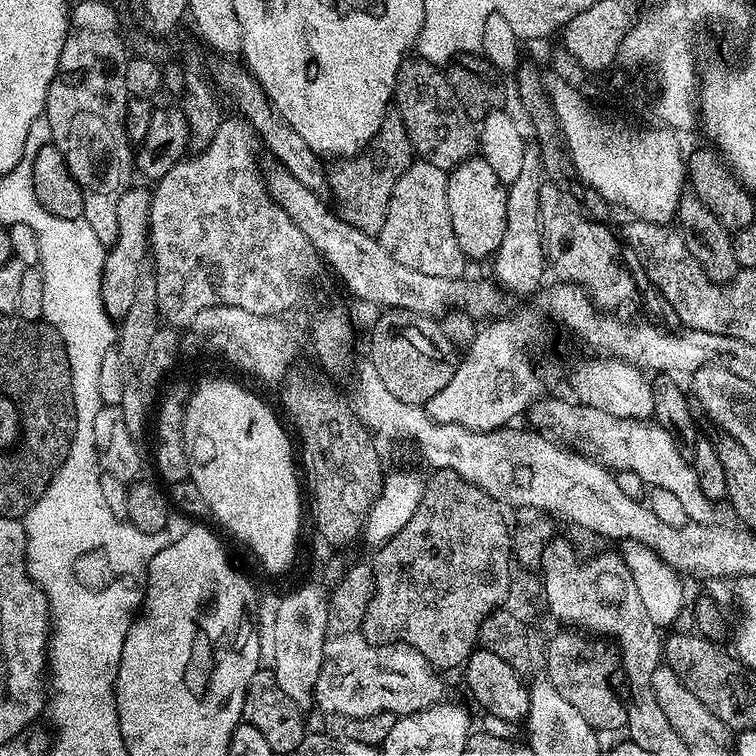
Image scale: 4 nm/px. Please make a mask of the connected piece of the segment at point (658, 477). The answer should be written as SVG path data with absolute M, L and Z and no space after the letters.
M541 399L535 405L534 412L540 415L547 431L557 441L571 446L575 451L599 461L605 468L617 473L633 472L649 489L661 488L670 490L682 501L689 521L698 524L710 524L717 519L717 505L706 494L702 494L702 486L698 484L698 474L689 460L682 458L678 446L674 446L674 438L666 434L658 424L647 420L631 420L630 418L614 418L614 414L606 414L597 408L587 408L584 404L564 400Z

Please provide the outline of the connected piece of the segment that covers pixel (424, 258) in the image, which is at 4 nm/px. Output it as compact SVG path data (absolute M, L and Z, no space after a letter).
M417 159L408 167L406 174L398 178L398 186L394 186L386 226L382 226L378 239L390 255L402 262L402 266L410 266L410 270L419 270L434 278L458 280L465 275L466 257L462 246L458 246L458 238L454 238L454 226L450 226L447 189L448 172Z

